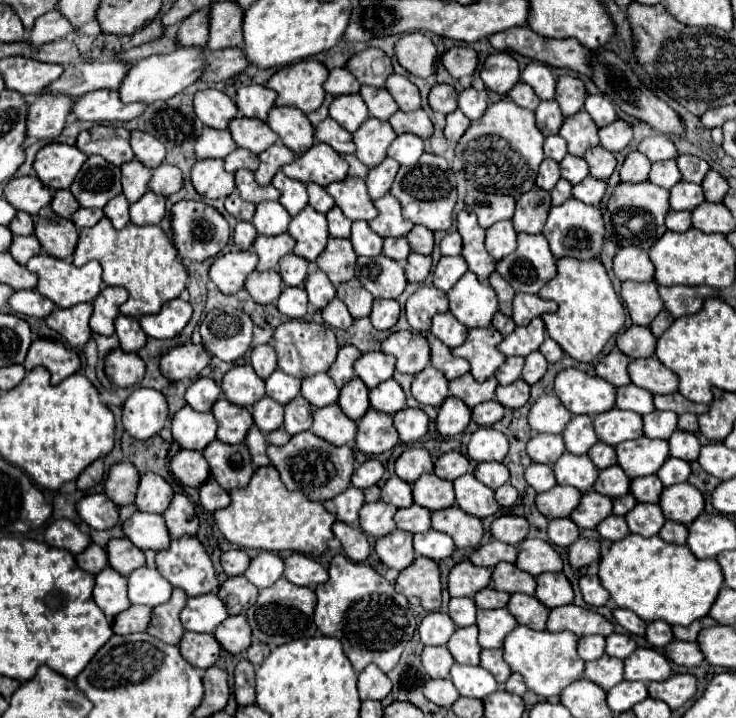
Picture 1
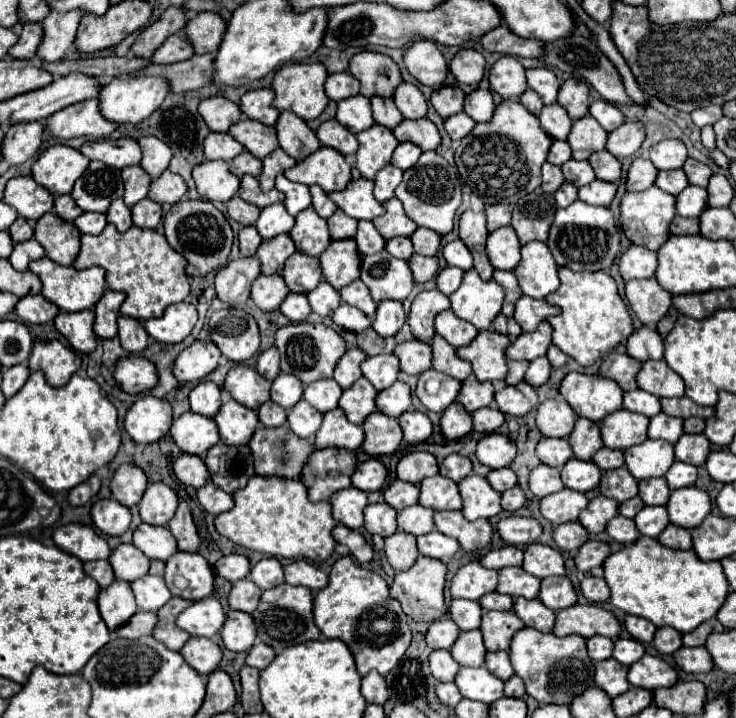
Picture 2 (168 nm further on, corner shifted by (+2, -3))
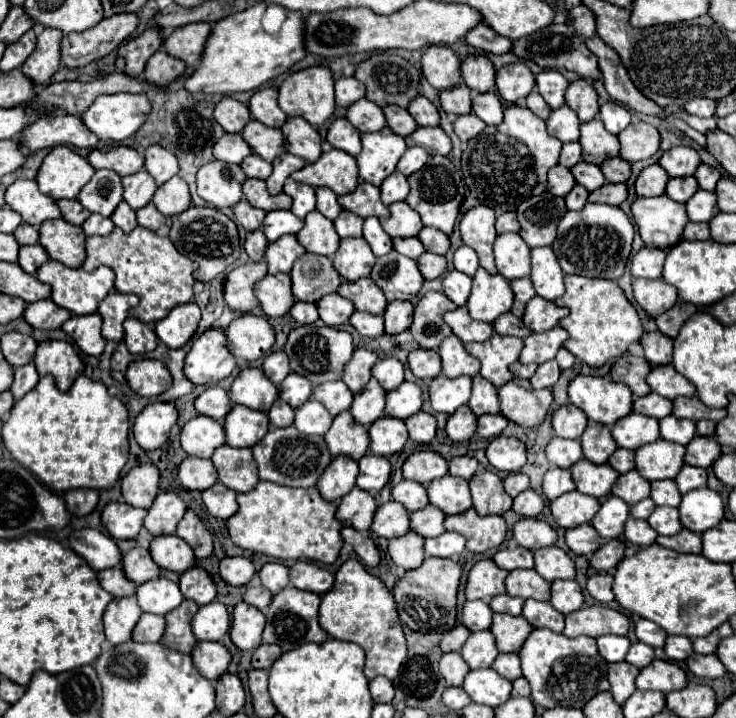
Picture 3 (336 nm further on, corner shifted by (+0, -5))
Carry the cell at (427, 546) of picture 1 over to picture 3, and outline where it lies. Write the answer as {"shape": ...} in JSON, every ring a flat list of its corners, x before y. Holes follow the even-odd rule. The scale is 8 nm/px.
{"shape":[[444,532,442,536,436,538,426,538,424,550,428,556,438,556,438,558,452,558,458,556,464,550,466,538,458,532]]}

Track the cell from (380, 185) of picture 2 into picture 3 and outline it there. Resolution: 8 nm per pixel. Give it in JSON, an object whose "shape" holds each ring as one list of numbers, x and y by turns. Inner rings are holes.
{"shape":[[396,170,394,174,390,174,390,176,382,182,380,190,382,190,382,202,384,202,386,206,390,206,390,204,394,204,394,202,400,202,400,200,406,200,406,196,408,196,408,192,410,192,408,178]]}

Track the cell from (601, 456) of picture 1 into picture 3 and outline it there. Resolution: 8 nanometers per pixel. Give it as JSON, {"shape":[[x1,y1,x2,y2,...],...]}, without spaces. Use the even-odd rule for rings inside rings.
{"shape":[[618,448,618,450,612,454,612,458,608,460,608,464,612,464,620,474,626,474,626,472,630,472,630,470,636,468,634,458,636,458,636,452,626,450,626,448]]}

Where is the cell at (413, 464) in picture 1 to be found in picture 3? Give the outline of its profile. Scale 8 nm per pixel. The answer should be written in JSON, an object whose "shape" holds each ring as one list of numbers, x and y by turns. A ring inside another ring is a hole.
{"shape":[[434,450,414,452,404,462,404,478,416,480,424,486,434,478,442,478,446,474,448,474,448,462]]}

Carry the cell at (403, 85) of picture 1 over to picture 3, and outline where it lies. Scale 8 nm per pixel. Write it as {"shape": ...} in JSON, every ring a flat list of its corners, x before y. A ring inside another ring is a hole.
{"shape":[[418,96,412,106,408,106,408,112,420,126,438,126,440,124,440,114,438,108,424,96]]}

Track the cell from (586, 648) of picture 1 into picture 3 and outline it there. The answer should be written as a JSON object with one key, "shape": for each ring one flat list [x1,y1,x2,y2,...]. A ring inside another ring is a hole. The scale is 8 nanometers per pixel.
{"shape":[[600,636,596,642,600,654,608,662,622,662,630,648,630,640,626,636]]}

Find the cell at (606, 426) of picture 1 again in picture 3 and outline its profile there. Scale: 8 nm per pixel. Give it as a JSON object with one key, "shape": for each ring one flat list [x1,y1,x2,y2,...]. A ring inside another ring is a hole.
{"shape":[[632,412,632,414,628,414,626,418,622,418,620,422,614,424,612,436,614,436,614,440,620,448,636,450,644,444,658,440,658,436,660,436,658,420]]}

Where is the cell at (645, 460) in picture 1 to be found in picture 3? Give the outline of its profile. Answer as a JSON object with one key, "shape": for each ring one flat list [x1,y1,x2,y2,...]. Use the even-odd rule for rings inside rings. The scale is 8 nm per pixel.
{"shape":[[660,438,636,450,636,470,650,482,674,479,684,464,684,454,684,446]]}

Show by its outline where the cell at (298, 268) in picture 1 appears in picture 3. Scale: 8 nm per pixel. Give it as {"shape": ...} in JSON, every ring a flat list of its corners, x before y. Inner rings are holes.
{"shape":[[306,252,298,258,290,276,292,292,302,302,318,302,324,294,332,294,340,286,340,274,334,270,332,260,318,254]]}

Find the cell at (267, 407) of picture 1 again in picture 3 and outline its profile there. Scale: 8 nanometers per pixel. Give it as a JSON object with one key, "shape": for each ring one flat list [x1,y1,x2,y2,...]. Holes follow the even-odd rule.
{"shape":[[276,400,274,406,268,412,268,418,270,418,270,424,272,426,278,426,278,428,292,426,292,422,294,422,294,408,288,406,282,400]]}

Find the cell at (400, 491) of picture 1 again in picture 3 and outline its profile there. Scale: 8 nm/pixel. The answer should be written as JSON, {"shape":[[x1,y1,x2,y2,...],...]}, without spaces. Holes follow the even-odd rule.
{"shape":[[402,480,392,488,392,498,406,506,408,512,416,512,428,504,426,488,414,480]]}

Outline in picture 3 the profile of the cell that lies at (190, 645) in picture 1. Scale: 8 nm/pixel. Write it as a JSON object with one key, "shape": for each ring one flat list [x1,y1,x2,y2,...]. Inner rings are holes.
{"shape":[[198,642,192,650,192,662,204,674,208,680,218,680,222,674,226,674,232,654,222,642]]}

